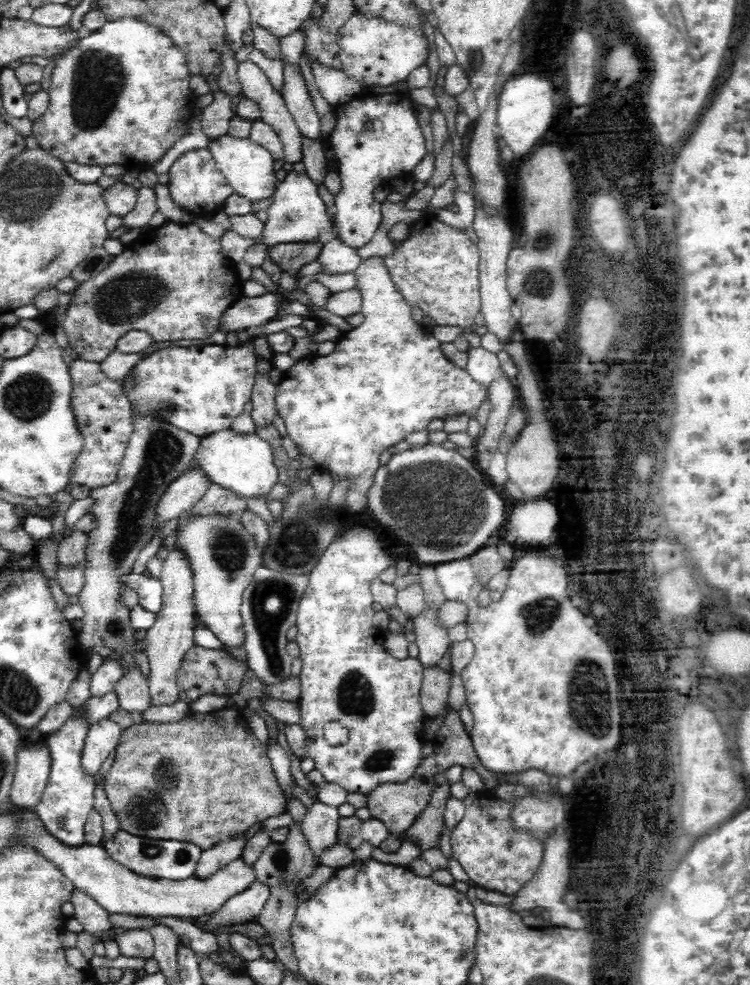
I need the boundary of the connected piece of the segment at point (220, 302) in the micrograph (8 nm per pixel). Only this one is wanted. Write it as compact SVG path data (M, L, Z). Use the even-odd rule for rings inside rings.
M166 222L160 227L156 227L155 229L150 228L145 232L141 232L136 240L124 246L124 250L113 258L106 270L102 270L97 276L84 282L78 286L78 290L74 291L73 298L70 300L70 303L67 304L66 311L63 314L63 322L61 323L62 329L64 329L64 335L68 337L69 347L78 353L78 358L86 359L88 362L99 363L100 361L104 361L110 353L116 350L118 340L124 337L126 333L129 333L130 330L146 331L156 342L208 338L221 326L220 322L225 310L228 309L233 302L236 302L243 296L243 281L238 278L235 265L236 264L221 252L219 241L213 239L209 234L206 234L196 223Z

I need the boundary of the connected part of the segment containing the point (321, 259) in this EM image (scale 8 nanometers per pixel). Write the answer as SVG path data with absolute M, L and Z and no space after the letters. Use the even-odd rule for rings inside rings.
M335 237L323 244L317 262L322 265L322 274L355 274L362 259L356 254L356 248L350 248Z

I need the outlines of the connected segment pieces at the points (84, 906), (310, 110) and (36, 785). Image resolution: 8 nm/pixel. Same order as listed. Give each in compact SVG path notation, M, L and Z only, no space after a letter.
M74 888L73 896L69 901L74 906L73 916L82 923L84 931L99 936L102 942L116 938L103 935L104 932L115 928L115 926L108 921L109 912L104 910L88 894Z
M282 62L282 67L284 67L284 88L281 95L289 113L294 117L302 136L309 136L310 139L319 141L321 139L320 118L316 114L301 67L298 64L293 66L285 62Z
M42 739L18 750L17 760L9 792L10 808L34 810L44 792L52 764L46 741Z

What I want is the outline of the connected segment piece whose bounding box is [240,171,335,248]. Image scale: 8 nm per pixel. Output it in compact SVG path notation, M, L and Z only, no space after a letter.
M295 171L288 172L281 185L277 186L277 193L273 196L270 208L267 210L268 219L264 223L262 234L258 238L240 238L240 242L248 248L257 242L274 246L289 242L314 242L318 241L320 232L326 228L328 232L335 234L333 216L328 215L326 203L322 201L318 186L305 174Z

